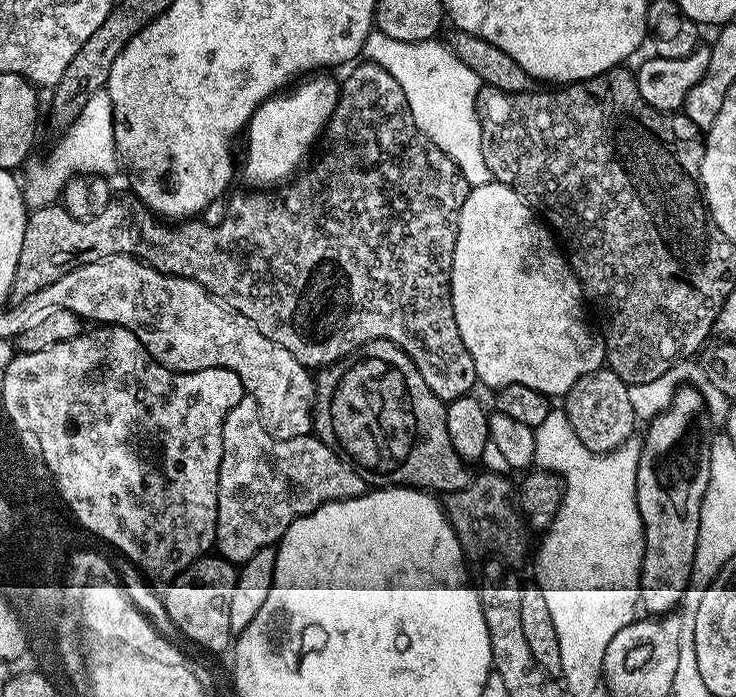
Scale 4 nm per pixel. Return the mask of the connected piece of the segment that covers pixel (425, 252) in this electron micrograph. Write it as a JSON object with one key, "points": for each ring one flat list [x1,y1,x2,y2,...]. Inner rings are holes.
{"points":[[363,62,340,84,340,97,334,106,334,114,328,120,328,126,322,133,322,144,328,147,328,153,320,156,312,165,307,165,308,172,301,171,295,178,289,179,283,186,275,190,252,190,256,192,231,193,232,201,226,204,226,211,219,224,210,224,203,218,188,218,183,222,165,222,157,216,135,194,127,194,121,198,113,198,98,214,98,218,79,220,64,209,63,203,47,204,41,208,33,208,28,213,26,234,22,234,22,251,18,253,18,270,14,270,12,296,16,300,30,298,30,294,38,294,50,282,58,282,62,274,74,270,78,266,86,266,90,262,98,262,102,258,111,256,134,256,138,260,164,272,168,276,184,276,187,280,197,280,211,296,221,300,228,307,238,310,266,338,270,338,278,346,290,350,294,358,309,370,327,368,329,364,336,364,344,356,349,356,354,349,362,347,371,340,389,340,400,347,418,366,418,374,426,378,426,386,434,390,434,394,442,401,462,398,477,387,478,381,474,370,474,358,470,350,466,350,466,342,462,342,462,334,458,334,458,322,454,322,454,306,452,305,452,259,454,246,458,238,458,218,462,210,462,202,466,202,470,185,466,178,454,166,454,162,430,138,418,130,414,118,410,114,410,106,406,102,406,94,402,94,402,86,394,82,394,77,382,66,371,62]]}

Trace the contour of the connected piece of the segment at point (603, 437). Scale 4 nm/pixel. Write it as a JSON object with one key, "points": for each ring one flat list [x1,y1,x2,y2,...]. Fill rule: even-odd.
{"points":[[607,366,574,382,567,396,563,397,562,410,570,418,574,434,582,438,582,446,595,452,615,452,618,446,633,439,635,432,632,431,638,426,638,419,630,404,628,387,629,385]]}

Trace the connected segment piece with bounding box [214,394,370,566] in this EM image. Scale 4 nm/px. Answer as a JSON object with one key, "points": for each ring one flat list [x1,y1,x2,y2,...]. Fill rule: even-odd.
{"points":[[244,395,222,424,222,462,218,482,215,551,241,565,263,548,273,547,298,518,332,500,369,491,370,485,315,435,279,440,262,426,254,398]]}

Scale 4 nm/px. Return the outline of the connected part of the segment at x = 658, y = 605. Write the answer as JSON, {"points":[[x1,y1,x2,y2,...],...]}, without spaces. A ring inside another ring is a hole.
{"points":[[680,386,673,400,652,420,642,435,638,478,636,479,636,501,638,514,644,527,644,557,640,563,640,604,649,617,655,618,671,613,685,599,692,583,692,564,699,540,699,514,707,484,710,482,710,450,713,429,708,429,710,417,698,387]]}

